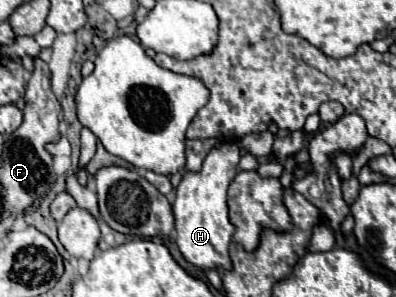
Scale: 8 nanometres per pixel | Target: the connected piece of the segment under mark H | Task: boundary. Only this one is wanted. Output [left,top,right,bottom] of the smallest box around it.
[172,143,240,271]

